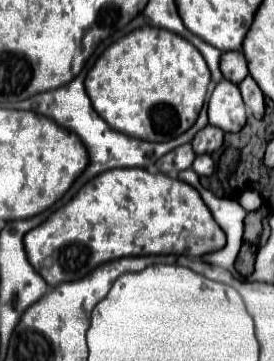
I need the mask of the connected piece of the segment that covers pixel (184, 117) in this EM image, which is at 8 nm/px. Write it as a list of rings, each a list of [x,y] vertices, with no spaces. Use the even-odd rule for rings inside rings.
[[[144,26],[108,46],[86,76],[86,92],[94,110],[118,132],[168,142],[184,134],[198,118],[210,84],[210,70],[202,54],[182,36]]]

